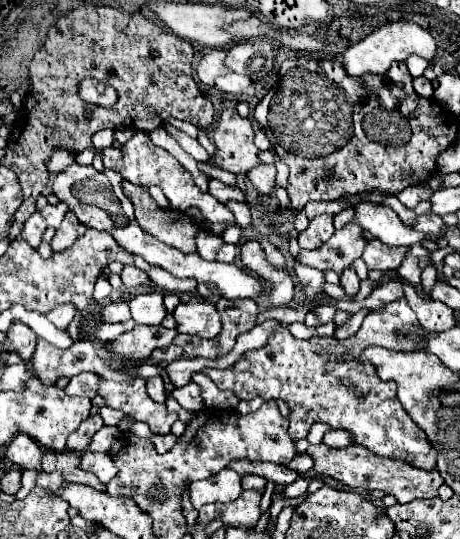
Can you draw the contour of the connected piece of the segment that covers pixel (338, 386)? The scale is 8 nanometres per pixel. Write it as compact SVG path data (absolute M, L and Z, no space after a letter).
M400 298L400 300L384 306L382 310L370 312L364 318L356 336L352 336L348 340L336 340L336 338L326 338L326 336L312 338L312 340L298 340L286 330L286 326L282 326L276 334L270 336L268 344L262 350L250 350L246 356L242 356L242 360L238 360L238 364L234 364L234 368L228 368L228 370L208 368L208 370L204 370L204 374L210 376L218 388L232 390L242 400L252 400L256 396L262 396L266 400L270 400L270 398L286 400L292 408L292 414L290 414L292 440L306 438L312 424L326 422L336 430L340 430L340 428L350 430L354 434L356 444L366 446L370 452L374 452L378 456L402 460L402 462L406 462L414 468L422 468L422 470L434 470L438 452L434 452L434 446L430 444L430 440L426 440L426 434L422 432L422 428L418 428L418 424L414 424L410 414L400 404L394 384L378 380L372 364L366 364L360 360L352 360L352 362L342 360L344 352L350 352L354 358L358 358L358 354L368 344L398 344L398 350L418 350L418 348L414 348L414 344L406 344L406 340L398 340L398 336L394 336L394 328L406 328L406 324L418 324L418 320L416 320L416 314L412 312L412 308L408 306L406 298Z

